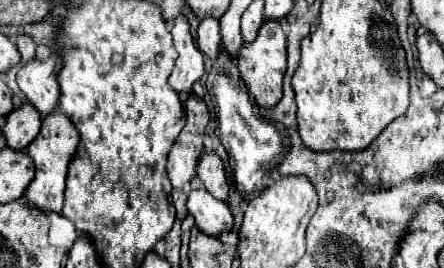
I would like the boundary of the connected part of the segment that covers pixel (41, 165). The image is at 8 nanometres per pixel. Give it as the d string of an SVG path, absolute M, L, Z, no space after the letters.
M52 112L48 118L42 120L42 128L40 134L36 136L36 140L30 144L28 154L32 156L34 164L36 164L36 176L32 180L32 184L26 188L24 198L28 200L30 206L50 214L62 214L62 206L64 206L64 180L66 180L66 170L68 164L72 160L72 156L76 154L76 144L78 144L78 132L74 128L74 124L68 120L68 116L64 116L62 112Z

